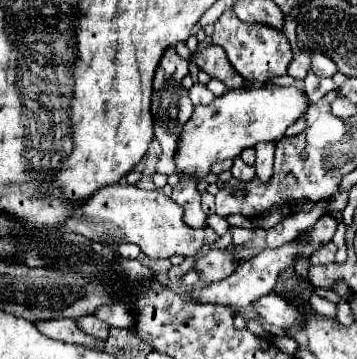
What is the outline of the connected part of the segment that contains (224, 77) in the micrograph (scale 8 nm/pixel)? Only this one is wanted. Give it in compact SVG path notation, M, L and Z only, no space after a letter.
M207 45L203 49L199 49L193 55L193 63L203 69L205 73L209 73L215 79L221 79L227 89L237 89L243 87L245 79L241 79L241 75L237 75L237 71L233 69L233 65L229 63L229 59L225 59L225 51L221 51L221 47L217 45Z

